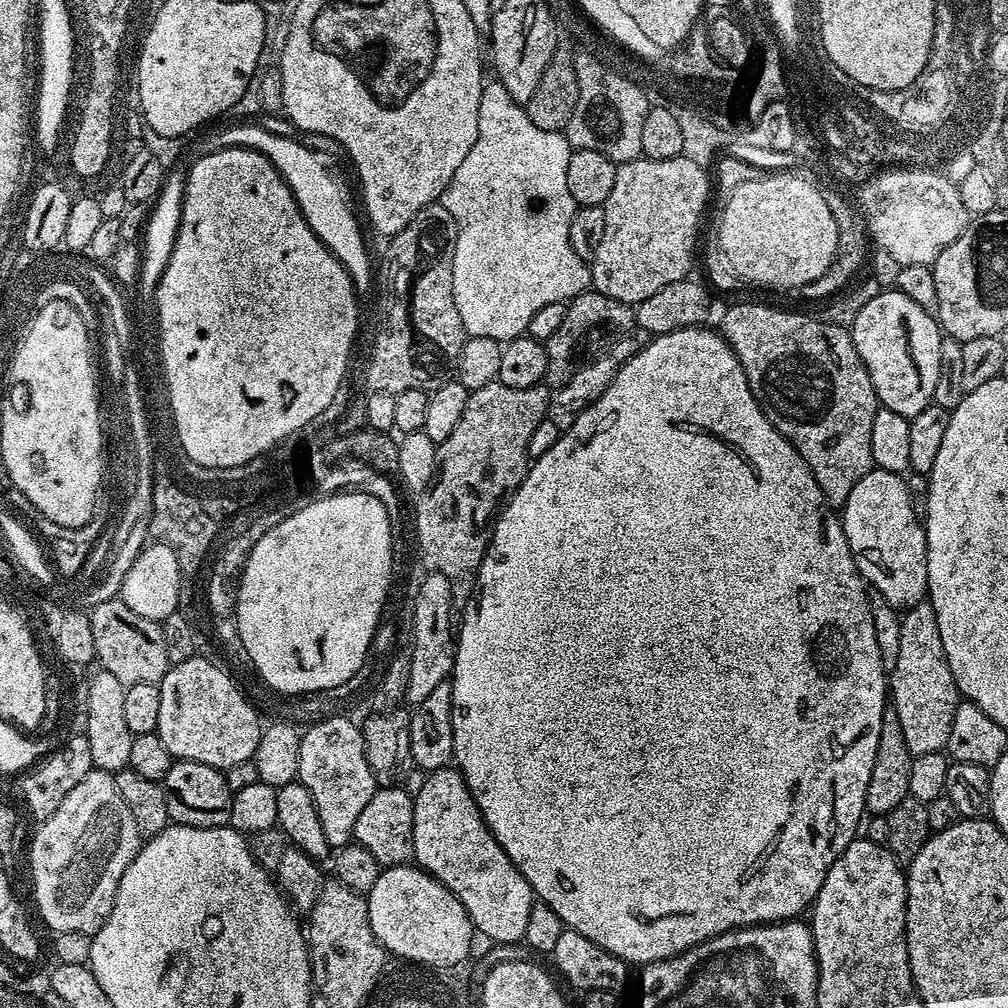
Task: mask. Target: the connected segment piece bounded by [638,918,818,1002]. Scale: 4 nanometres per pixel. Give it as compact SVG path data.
M797 918L795 920L781 920L775 924L753 924L751 927L746 928L734 928L730 932L724 932L720 936L710 938L706 942L701 944L695 944L693 948L687 948L682 954L677 956L670 956L667 960L657 960L654 964L649 964L643 969L644 972L638 977L638 984L644 988L644 996L648 996L648 1000L652 1000L652 996L656 996L656 1000L663 1000L666 1002L668 998L674 998L670 994L674 994L674 990L678 988L672 988L672 992L668 992L668 988L660 988L660 984L682 984L686 974L690 972L690 968L702 960L704 956L712 954L712 952L718 952L718 950L726 950L726 948L734 948L734 946L741 946L741 940L747 939L748 943L758 946L760 950L764 950L764 954L770 958L774 970L776 970L776 976L778 980L782 982L782 990L786 990L788 998L804 998L804 1000L810 1000L810 1002L818 1002L818 969L816 967L816 944L812 941L812 929L807 923L803 924L803 919Z

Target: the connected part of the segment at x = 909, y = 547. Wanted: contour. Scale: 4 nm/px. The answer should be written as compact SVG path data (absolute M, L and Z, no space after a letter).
M873 467L842 505L846 542L861 576L897 610L913 608L928 594L928 533L921 517L916 517L904 479L903 475Z

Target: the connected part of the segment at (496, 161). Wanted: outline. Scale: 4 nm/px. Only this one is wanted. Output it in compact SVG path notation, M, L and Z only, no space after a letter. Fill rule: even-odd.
M492 78L485 83L482 90L482 98L478 106L478 138L474 146L470 146L470 154L462 161L462 166L454 170L454 178L450 186L445 190L442 202L446 210L456 223L456 249L452 259L452 273L454 274L454 302L458 306L458 318L462 318L462 326L468 336L481 336L482 338L494 338L501 342L513 340L516 336L523 336L530 326L530 318L542 310L542 306L551 304L563 304L573 300L578 294L589 291L592 283L592 269L570 246L570 222L574 218L578 205L566 186L566 166L570 162L573 149L568 143L567 135L564 132L547 132L538 130L534 122L530 122L527 111L521 105L506 94L506 86L502 82Z

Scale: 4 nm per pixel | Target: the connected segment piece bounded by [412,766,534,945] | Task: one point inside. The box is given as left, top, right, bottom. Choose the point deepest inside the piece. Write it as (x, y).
(452, 842)

